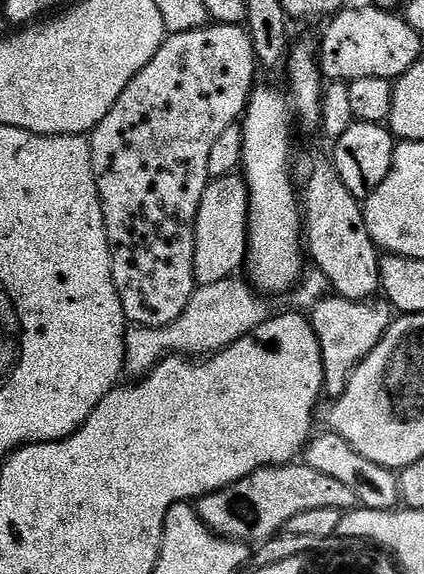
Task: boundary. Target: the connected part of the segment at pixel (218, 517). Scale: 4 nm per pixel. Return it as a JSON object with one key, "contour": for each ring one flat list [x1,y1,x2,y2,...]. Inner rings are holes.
{"contour":[[293,461,283,467,263,467,226,489,203,496,198,510,200,520,214,534,236,543,259,545,287,528,288,522,298,517,298,513,310,513,310,509,338,509,343,513,356,506,354,489,342,485,335,477,318,473,318,469]]}

